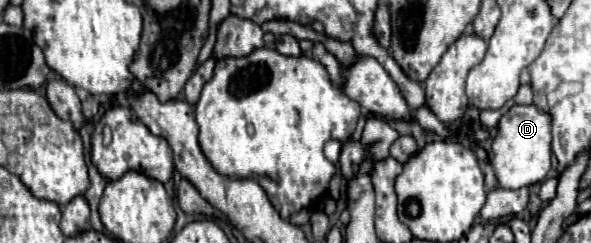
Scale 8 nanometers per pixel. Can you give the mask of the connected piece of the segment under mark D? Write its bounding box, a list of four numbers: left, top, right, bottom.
[490,106,552,190]

